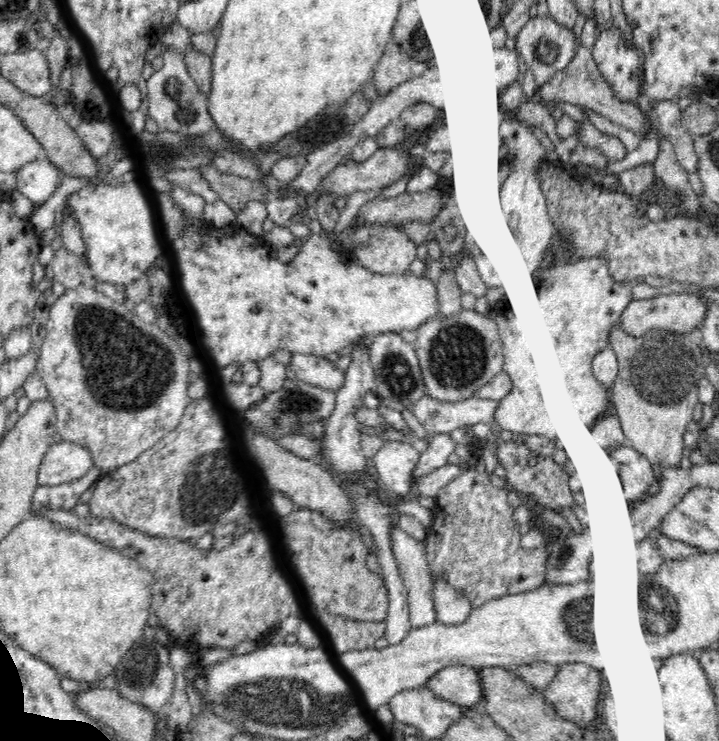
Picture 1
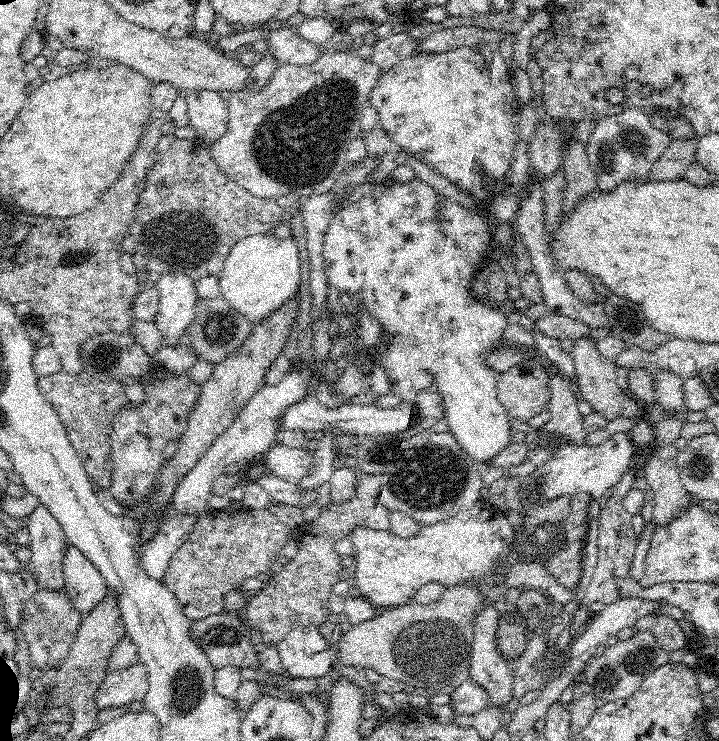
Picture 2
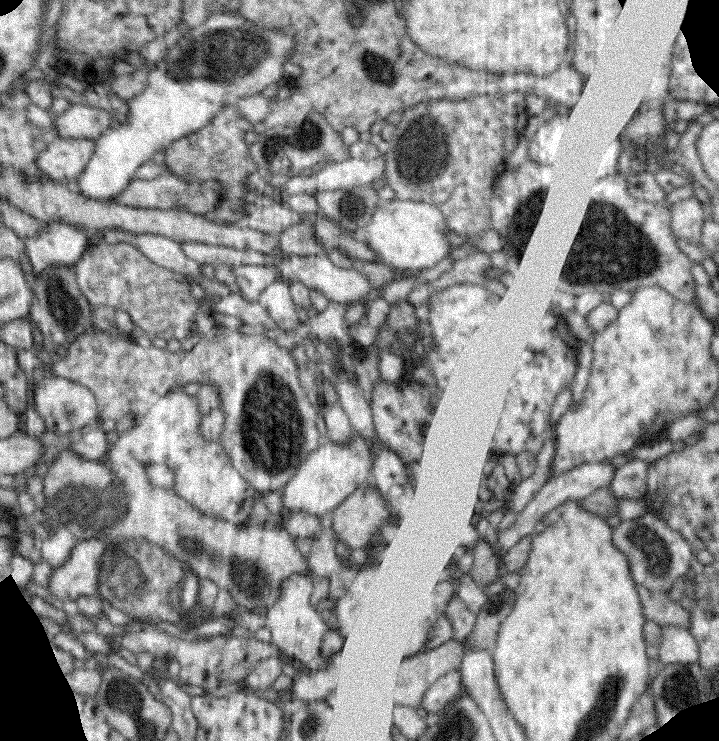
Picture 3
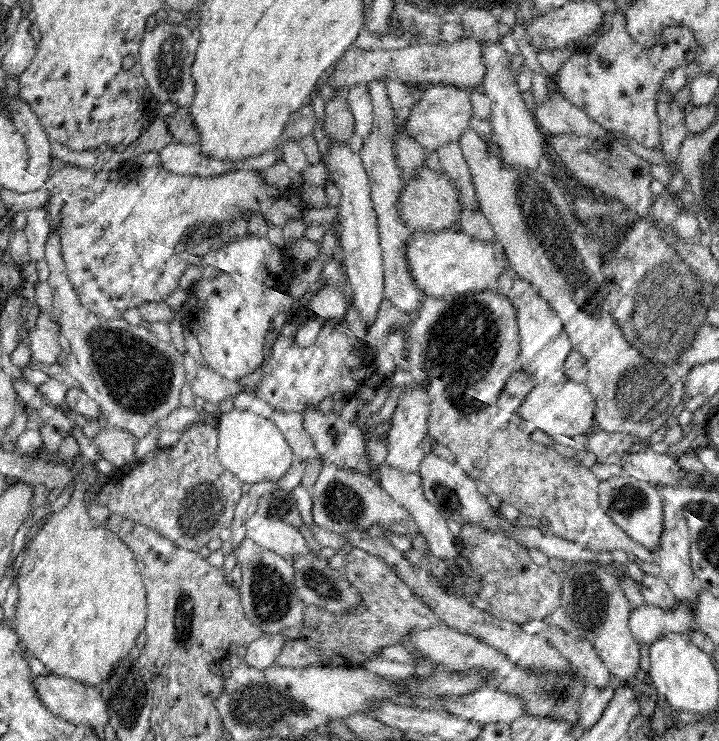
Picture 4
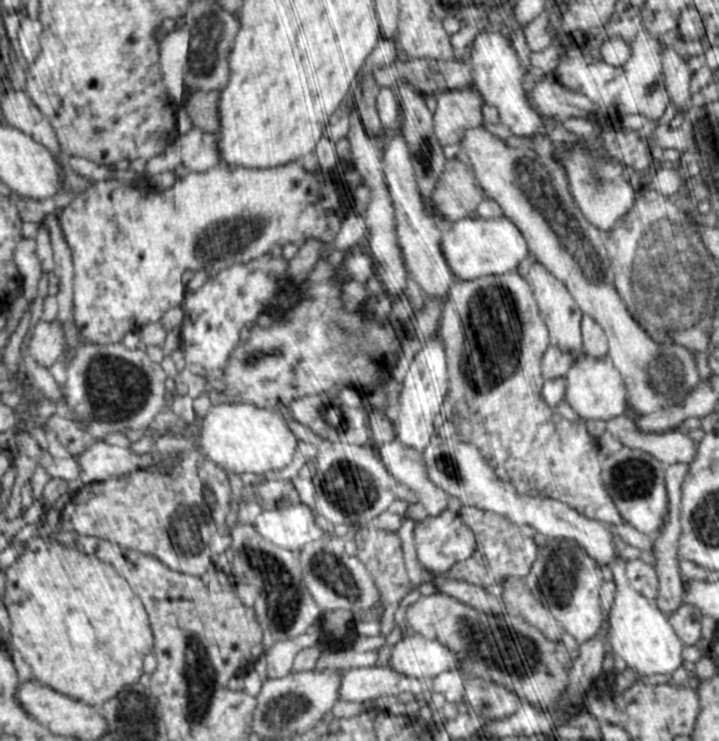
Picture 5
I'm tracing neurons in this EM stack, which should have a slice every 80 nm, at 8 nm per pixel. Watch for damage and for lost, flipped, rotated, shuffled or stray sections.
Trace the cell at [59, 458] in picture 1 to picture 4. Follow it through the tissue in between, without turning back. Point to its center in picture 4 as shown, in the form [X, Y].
[115, 445]

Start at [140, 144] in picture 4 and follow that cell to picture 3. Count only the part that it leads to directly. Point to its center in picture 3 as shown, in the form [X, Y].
[631, 479]

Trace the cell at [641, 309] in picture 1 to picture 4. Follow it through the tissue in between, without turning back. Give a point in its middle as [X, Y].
[718, 344]

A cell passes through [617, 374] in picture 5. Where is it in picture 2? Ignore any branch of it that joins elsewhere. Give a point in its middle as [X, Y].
[466, 548]

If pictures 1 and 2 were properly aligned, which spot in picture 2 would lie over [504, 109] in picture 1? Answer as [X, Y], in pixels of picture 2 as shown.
[636, 427]

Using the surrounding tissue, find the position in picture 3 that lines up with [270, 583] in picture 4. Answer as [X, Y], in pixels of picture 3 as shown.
[311, 140]

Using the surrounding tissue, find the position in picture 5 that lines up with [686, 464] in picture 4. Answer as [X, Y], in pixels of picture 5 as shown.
[718, 451]

